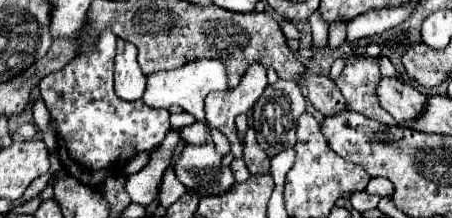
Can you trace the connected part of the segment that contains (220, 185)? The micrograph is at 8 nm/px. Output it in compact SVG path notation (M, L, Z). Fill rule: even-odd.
M208 140L204 146L188 144L186 150L180 154L174 170L178 180L186 188L194 188L198 196L218 194L234 184L230 168L220 168L220 162L222 156L216 154L212 140Z

